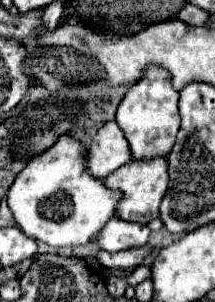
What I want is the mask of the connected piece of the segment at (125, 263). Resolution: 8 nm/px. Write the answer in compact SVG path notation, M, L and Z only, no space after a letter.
M150 245L144 247L136 247L136 249L126 249L126 251L116 251L116 253L108 253L108 251L100 251L96 255L96 259L110 269L126 269L126 271L134 271L142 259L150 253Z

